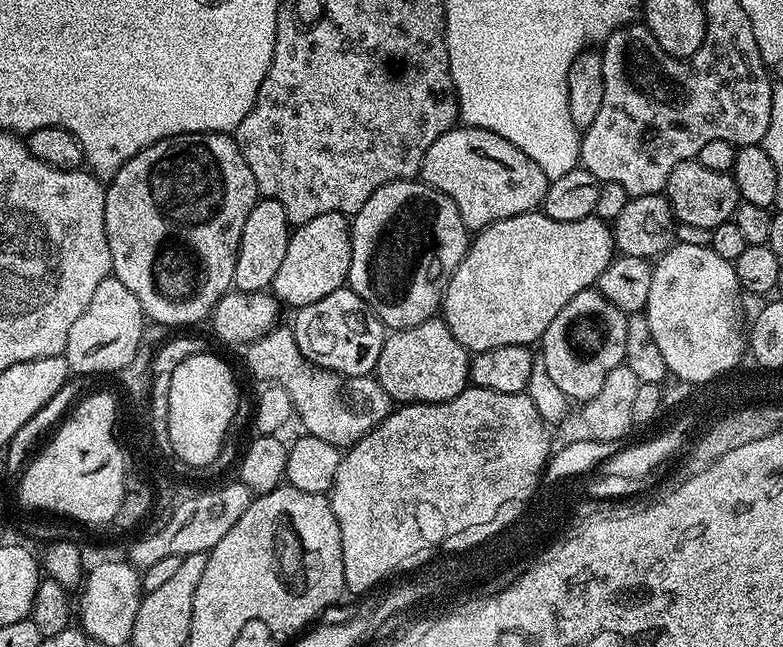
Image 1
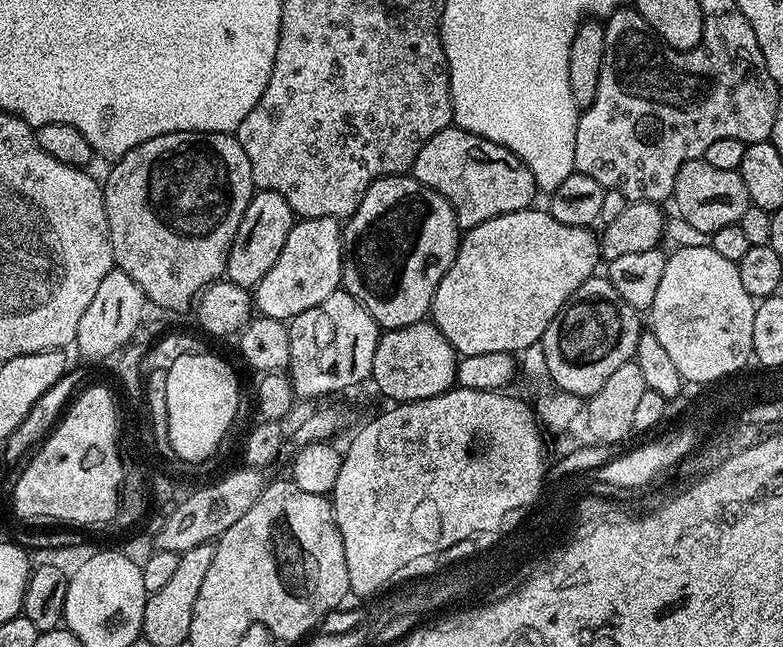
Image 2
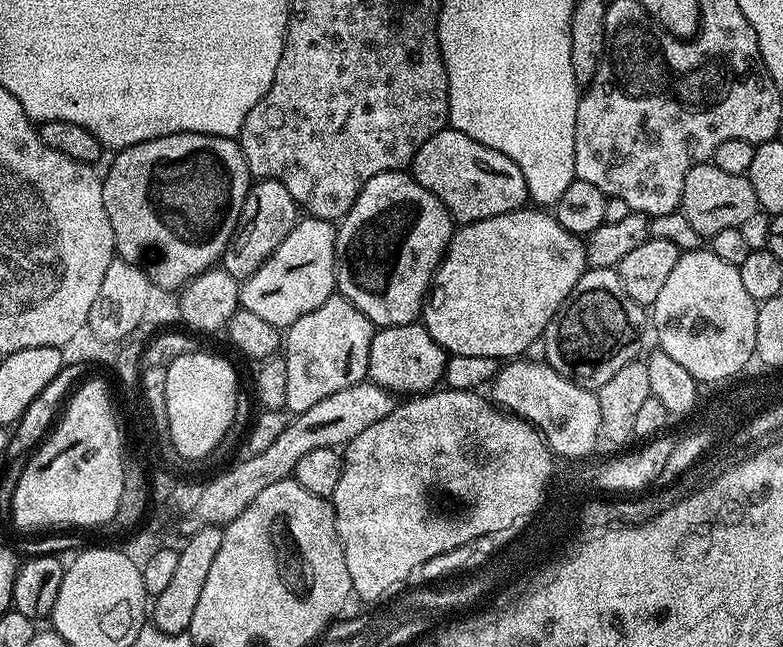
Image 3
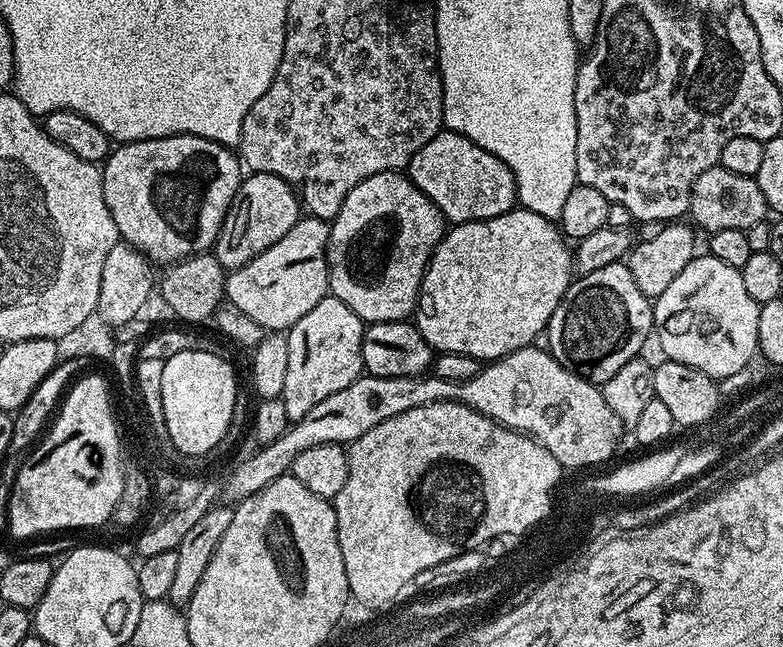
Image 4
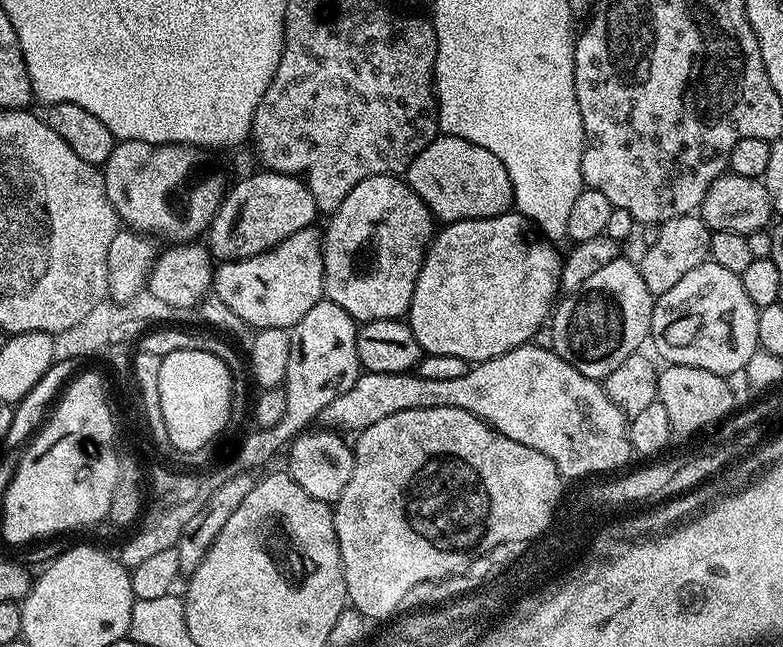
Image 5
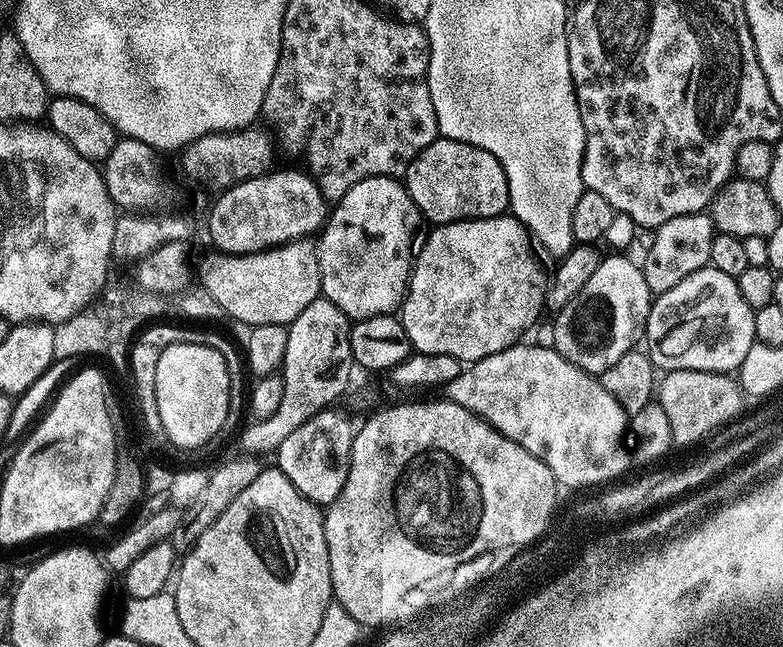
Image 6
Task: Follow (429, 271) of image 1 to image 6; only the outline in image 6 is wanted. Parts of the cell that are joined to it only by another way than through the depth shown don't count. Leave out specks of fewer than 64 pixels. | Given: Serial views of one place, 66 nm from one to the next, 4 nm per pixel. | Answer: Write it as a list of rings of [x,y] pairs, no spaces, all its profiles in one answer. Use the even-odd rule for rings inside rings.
[[[375,176],[358,182],[358,186],[350,186],[342,199],[335,201],[318,236],[316,257],[320,263],[320,290],[323,299],[334,302],[334,306],[346,313],[352,322],[395,313],[408,293],[408,279],[412,277],[414,263],[414,245],[417,243],[416,227],[419,224],[422,224],[420,211],[416,209],[415,202],[399,179]]]

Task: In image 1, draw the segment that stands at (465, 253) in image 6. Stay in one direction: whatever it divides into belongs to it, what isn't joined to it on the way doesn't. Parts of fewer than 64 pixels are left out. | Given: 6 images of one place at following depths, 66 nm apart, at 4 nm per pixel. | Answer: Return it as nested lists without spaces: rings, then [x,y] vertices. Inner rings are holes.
[[[543,211],[518,214],[486,226],[471,237],[468,252],[444,287],[442,318],[463,348],[475,354],[494,346],[529,346],[543,341],[554,318],[582,290],[593,287],[614,258],[610,228],[599,218],[558,222]]]

